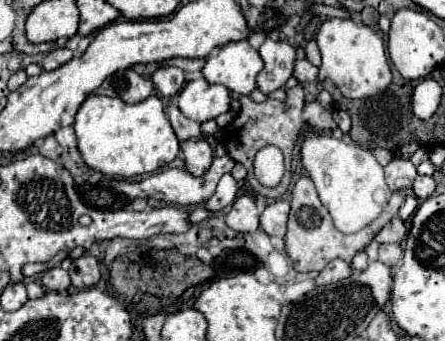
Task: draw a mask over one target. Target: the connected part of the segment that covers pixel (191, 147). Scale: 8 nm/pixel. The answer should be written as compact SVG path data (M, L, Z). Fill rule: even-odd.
M184 140L180 142L180 150L184 152L184 162L186 162L186 170L192 176L202 176L214 158L214 150L206 140Z

